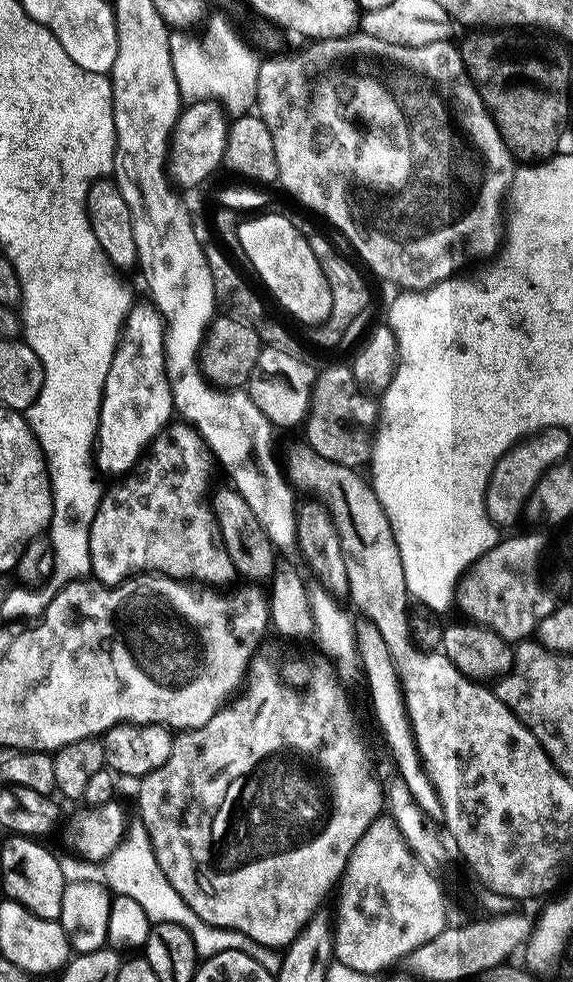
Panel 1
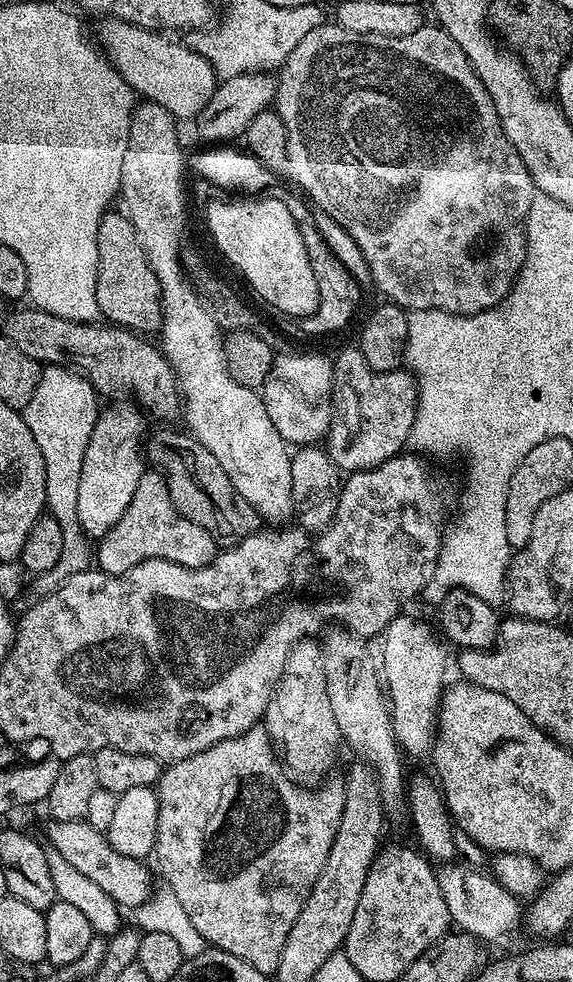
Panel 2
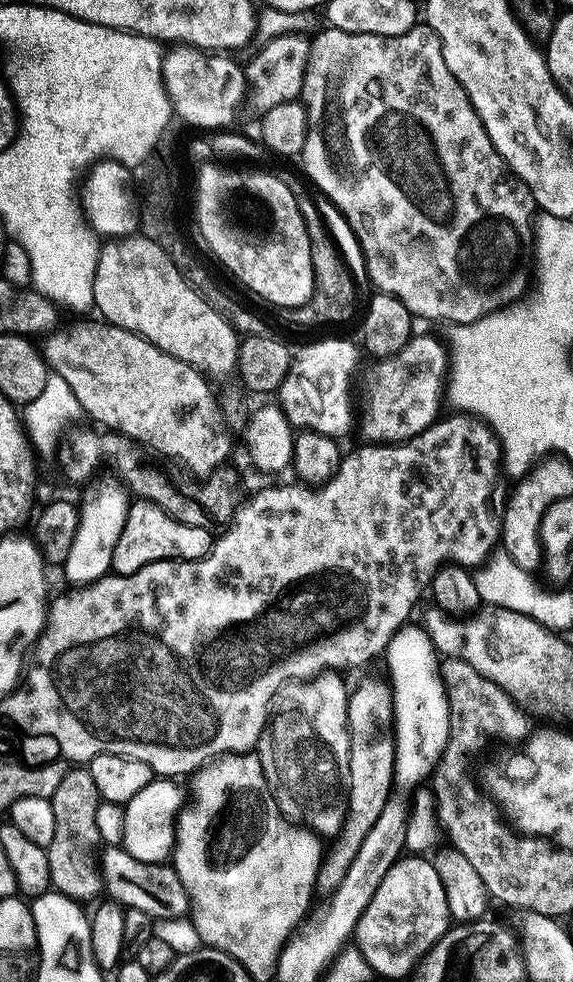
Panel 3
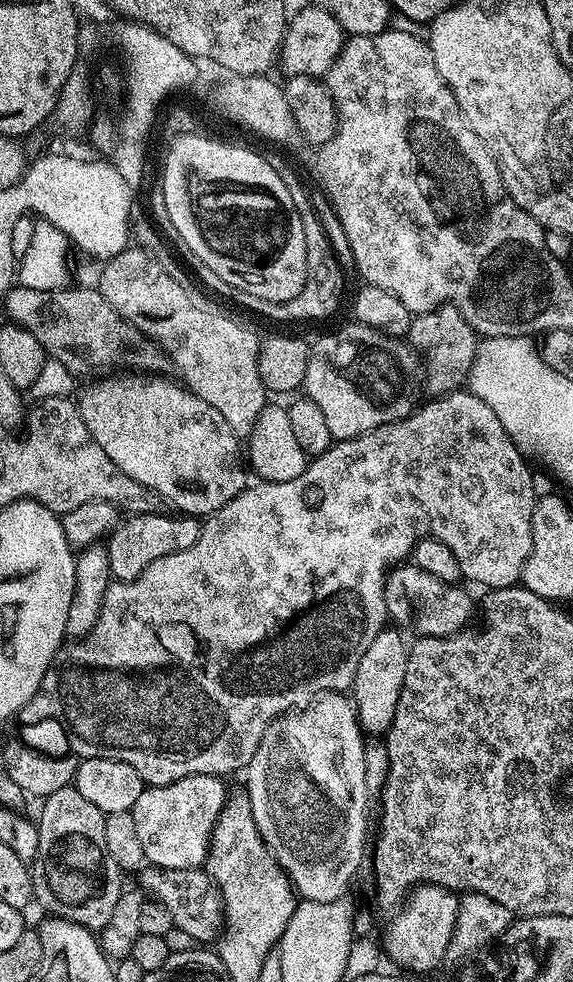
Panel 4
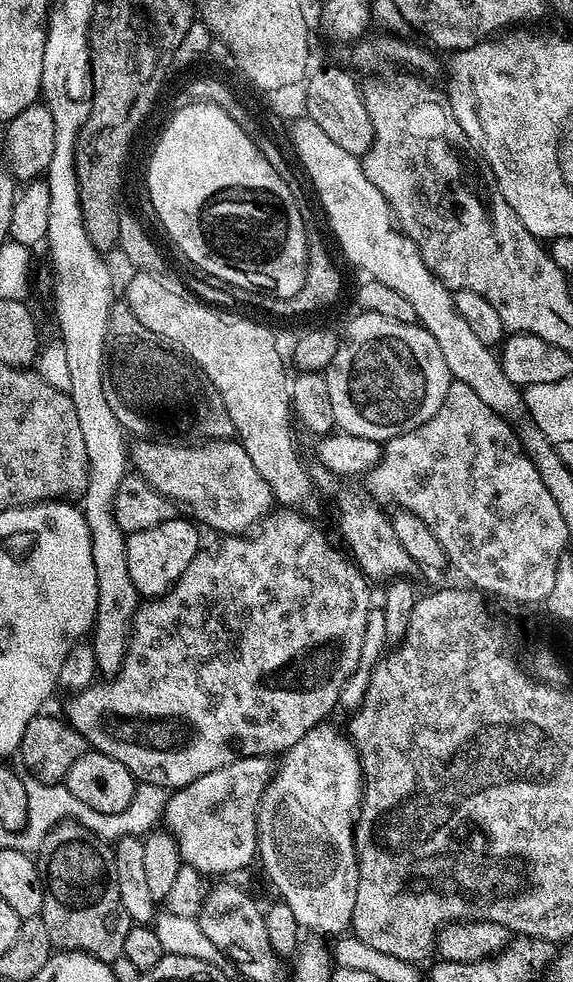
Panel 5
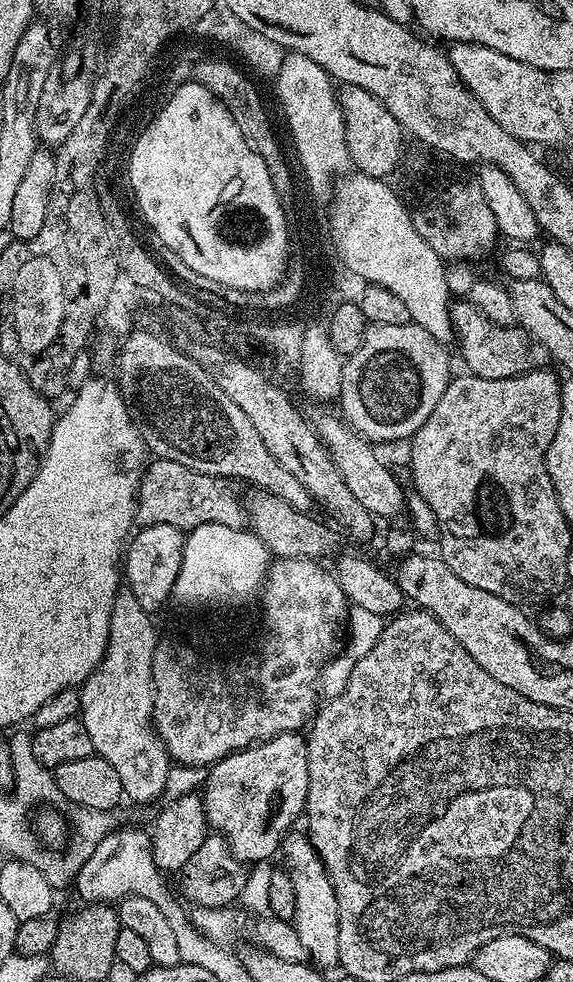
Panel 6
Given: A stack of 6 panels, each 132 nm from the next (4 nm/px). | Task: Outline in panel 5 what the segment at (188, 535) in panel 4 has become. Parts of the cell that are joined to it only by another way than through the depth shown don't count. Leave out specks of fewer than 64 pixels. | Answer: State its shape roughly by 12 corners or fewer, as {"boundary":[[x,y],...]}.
{"boundary":[[191,519],[127,533],[140,597],[159,598],[202,550]]}

